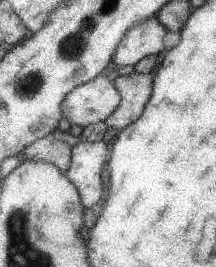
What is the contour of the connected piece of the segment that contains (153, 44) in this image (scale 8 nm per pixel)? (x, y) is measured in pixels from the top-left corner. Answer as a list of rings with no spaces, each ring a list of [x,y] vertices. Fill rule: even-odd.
[[[151,16],[147,22],[137,24],[131,28],[125,38],[121,40],[115,56],[114,63],[120,66],[136,66],[148,56],[157,56],[163,50],[169,50],[170,45],[165,41],[169,30],[161,24],[158,16]]]

